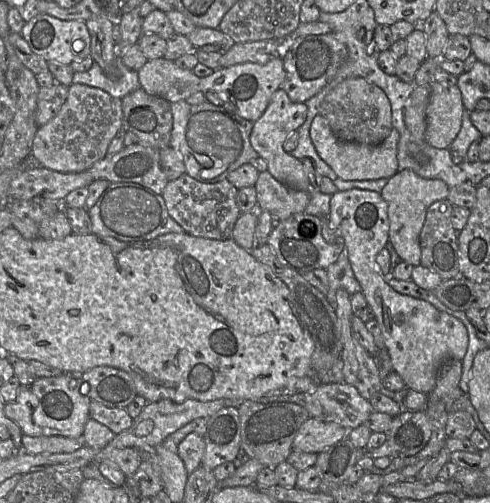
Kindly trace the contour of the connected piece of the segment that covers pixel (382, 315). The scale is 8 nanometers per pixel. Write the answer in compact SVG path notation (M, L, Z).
M360 189L338 191L331 195L328 221L336 236L344 242L353 273L381 328L394 371L402 377L409 390L429 394L436 385L440 367L450 359L463 360L468 347L466 327L459 319L438 310L429 302L396 292L378 270L376 257L389 241L388 205L380 193Z

